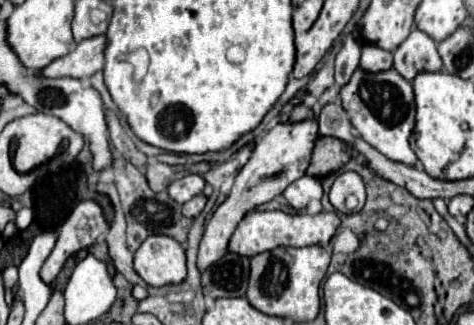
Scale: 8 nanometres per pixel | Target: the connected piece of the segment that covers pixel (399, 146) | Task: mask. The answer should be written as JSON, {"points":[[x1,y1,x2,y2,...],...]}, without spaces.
{"points":[[359,68,351,76,351,82,341,88,341,100,351,118,351,124,357,128,367,144,377,148,393,162,401,162,407,166,417,164,417,156,409,144,409,138,415,130,415,98,411,82,401,78,393,68,377,74,363,72]]}

